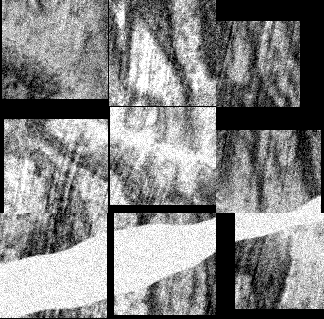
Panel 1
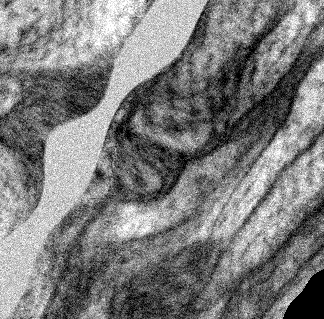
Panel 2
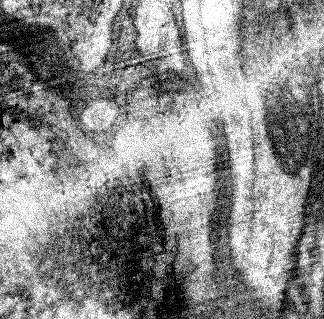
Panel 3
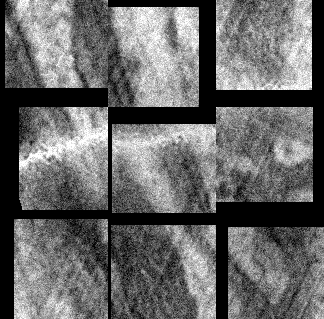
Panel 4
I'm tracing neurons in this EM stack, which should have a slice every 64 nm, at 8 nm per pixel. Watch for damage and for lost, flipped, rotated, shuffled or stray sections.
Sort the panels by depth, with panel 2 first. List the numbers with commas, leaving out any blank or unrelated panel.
2, 1, 4, 3

